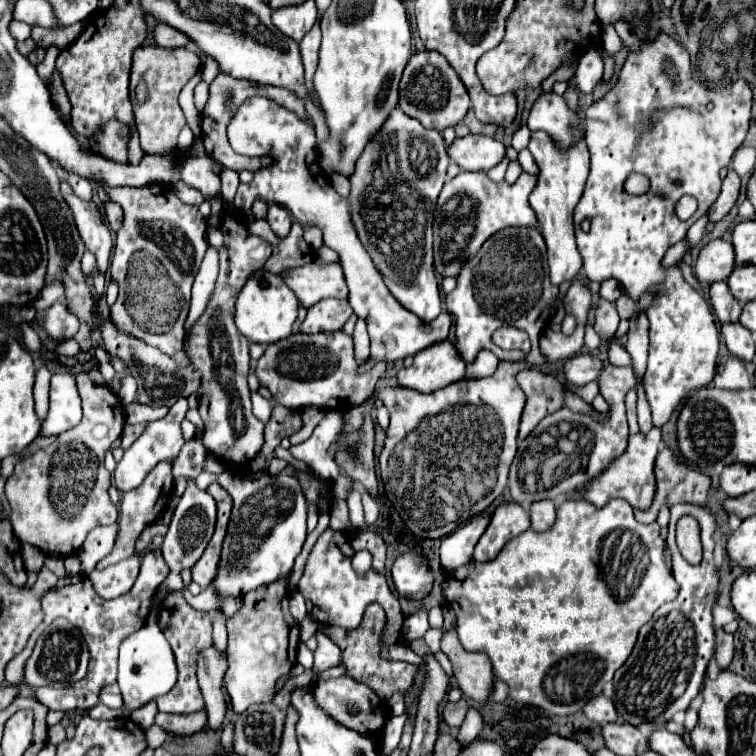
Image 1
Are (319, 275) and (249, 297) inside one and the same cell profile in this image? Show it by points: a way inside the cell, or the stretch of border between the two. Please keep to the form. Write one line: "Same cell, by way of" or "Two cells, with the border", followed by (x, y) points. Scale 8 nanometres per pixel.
Two cells, with the border (280, 275), (283, 283), (286, 283), (287, 287), (296, 295), (300, 306)

